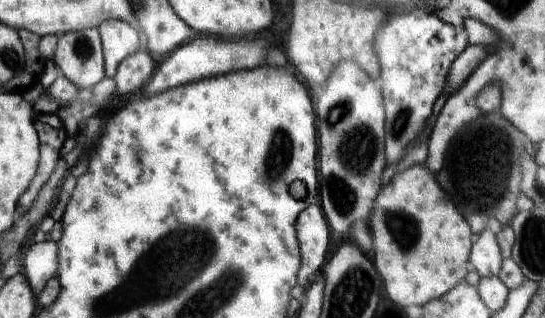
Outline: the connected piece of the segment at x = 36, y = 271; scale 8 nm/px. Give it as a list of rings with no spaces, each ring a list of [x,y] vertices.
[[[48,242],[35,243],[27,251],[23,261],[22,273],[28,277],[32,293],[38,296],[44,285],[56,274],[58,268],[58,250],[56,244]]]

